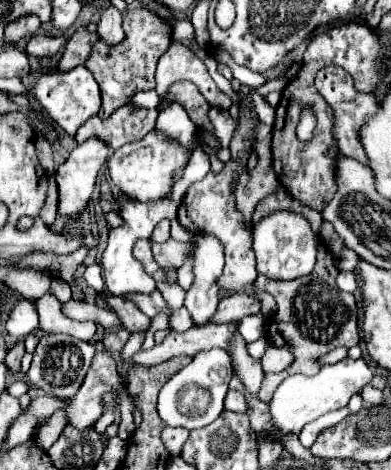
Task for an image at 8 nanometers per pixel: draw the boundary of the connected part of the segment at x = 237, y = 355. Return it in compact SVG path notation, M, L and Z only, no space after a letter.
M236 334L236 338L232 338L232 364L236 368L236 372L240 374L240 380L244 382L244 386L248 388L250 394L258 394L264 372L260 366L260 360L254 360L248 356L246 352L246 342L240 338L240 334Z

